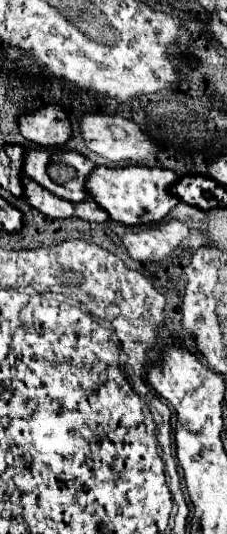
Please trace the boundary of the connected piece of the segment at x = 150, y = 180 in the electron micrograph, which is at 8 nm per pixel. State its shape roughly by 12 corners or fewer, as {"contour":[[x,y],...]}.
{"contour":[[97,165],[89,197],[123,225],[161,221],[179,199],[161,167]]}

